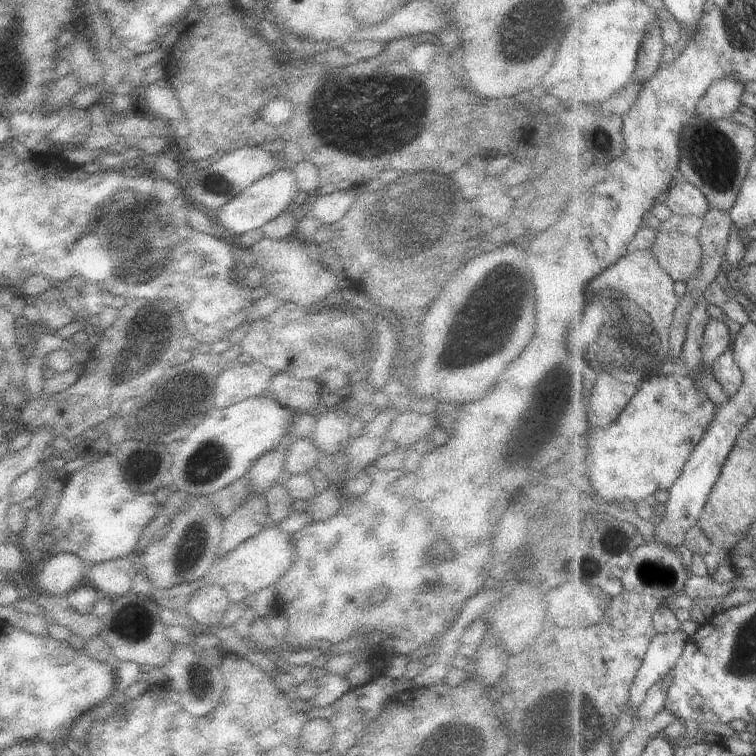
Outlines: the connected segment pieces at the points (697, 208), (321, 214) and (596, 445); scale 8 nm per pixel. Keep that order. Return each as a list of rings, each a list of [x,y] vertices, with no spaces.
[[[682,178],[669,188],[664,199],[676,215],[704,218],[712,209],[706,194],[698,186]]]
[[[337,190],[327,195],[319,195],[313,206],[314,218],[320,220],[324,229],[344,218],[356,202],[356,192]]]
[[[657,374],[646,380],[614,424],[592,428],[586,435],[588,474],[596,496],[604,503],[616,504],[624,500],[652,500],[659,490],[672,489],[710,430],[718,405],[704,389],[698,388],[690,374]]]

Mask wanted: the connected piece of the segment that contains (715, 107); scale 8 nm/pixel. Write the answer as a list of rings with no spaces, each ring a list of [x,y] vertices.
[[[722,78],[714,84],[708,94],[698,103],[697,113],[706,120],[730,118],[742,106],[746,84],[736,78]]]

